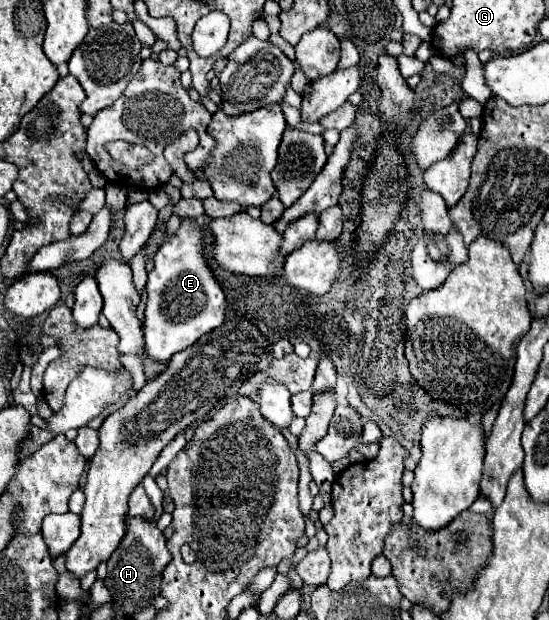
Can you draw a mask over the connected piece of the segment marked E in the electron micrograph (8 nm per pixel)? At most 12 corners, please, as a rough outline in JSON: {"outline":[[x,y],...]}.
{"outline":[[184,219],[148,273],[156,361],[220,327],[226,295]]}

